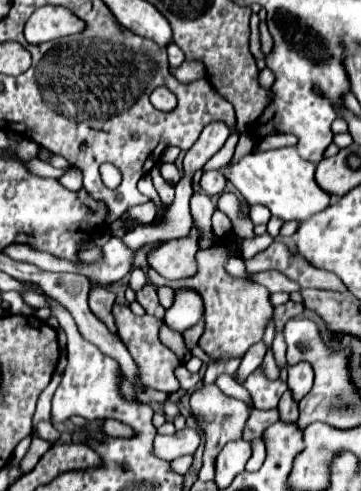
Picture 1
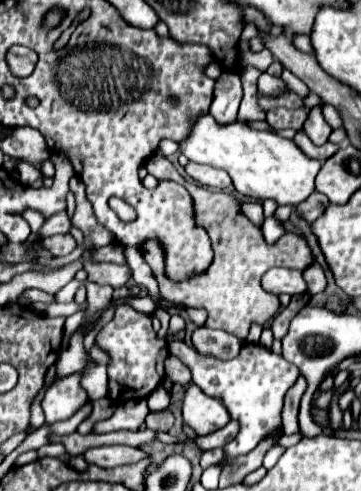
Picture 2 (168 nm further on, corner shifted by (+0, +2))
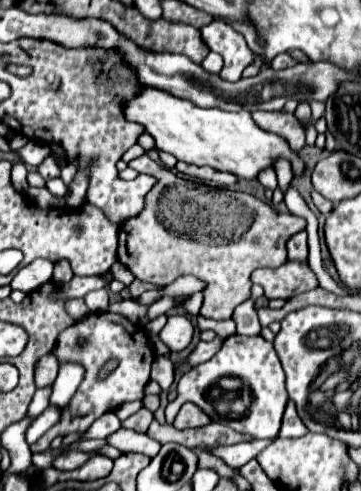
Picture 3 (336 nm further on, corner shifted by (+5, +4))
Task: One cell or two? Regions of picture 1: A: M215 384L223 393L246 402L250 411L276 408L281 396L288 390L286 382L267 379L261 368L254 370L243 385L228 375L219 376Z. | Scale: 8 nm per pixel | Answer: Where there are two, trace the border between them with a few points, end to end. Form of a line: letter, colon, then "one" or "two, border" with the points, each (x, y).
A: two, border (243, 385), (250, 397), (255, 409)

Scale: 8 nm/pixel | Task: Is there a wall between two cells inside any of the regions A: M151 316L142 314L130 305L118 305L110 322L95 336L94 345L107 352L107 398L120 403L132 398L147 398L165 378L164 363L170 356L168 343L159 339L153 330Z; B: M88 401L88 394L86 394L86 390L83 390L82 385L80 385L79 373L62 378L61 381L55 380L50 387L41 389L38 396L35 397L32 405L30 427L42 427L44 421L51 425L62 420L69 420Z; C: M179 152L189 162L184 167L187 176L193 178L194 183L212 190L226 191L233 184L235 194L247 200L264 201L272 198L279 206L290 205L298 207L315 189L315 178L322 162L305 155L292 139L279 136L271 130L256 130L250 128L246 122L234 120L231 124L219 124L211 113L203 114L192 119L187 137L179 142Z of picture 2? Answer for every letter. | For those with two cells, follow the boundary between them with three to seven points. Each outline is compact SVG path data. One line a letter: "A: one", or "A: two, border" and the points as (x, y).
A: one
B: two, border (46, 388), (40, 403), (45, 420)
C: two, border (189, 161), (221, 168), (228, 175), (232, 183)

